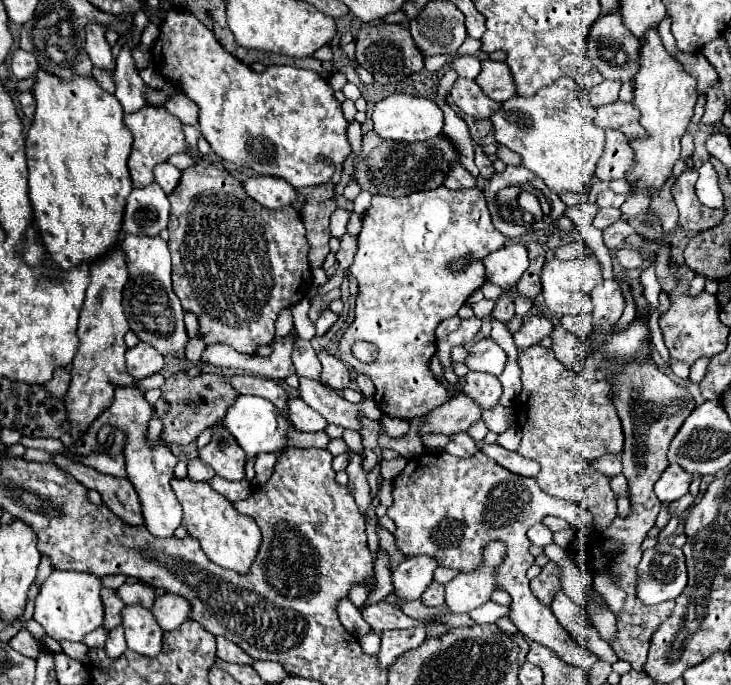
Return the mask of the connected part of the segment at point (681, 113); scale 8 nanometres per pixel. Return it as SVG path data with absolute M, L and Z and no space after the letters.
M649 30L645 34L645 42L641 44L641 68L633 80L635 84L635 98L633 104L641 110L641 126L649 132L649 138L633 140L631 148L635 152L635 168L629 172L627 180L633 184L635 192L655 192L661 188L671 170L673 164L679 160L679 138L683 132L687 132L687 126L693 118L693 108L697 100L697 80L689 76L683 66L663 48L663 42L659 38L657 30Z

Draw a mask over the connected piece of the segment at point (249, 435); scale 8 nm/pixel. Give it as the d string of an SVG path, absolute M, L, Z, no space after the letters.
M239 396L237 402L229 408L229 412L223 418L223 426L235 436L239 446L249 454L255 456L259 452L281 452L287 442L287 430L291 426L289 420L285 420L283 414L265 398L259 396Z

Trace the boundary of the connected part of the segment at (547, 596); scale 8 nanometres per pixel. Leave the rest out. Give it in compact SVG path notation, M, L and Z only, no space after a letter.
M547 562L537 578L533 578L533 594L546 606L550 606L555 594L561 590L561 568L555 562Z

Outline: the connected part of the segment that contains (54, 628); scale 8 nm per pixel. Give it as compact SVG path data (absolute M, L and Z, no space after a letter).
M53 570L49 578L41 584L41 590L35 598L33 618L45 628L45 632L61 640L81 642L81 638L103 624L103 604L101 604L101 580L93 574L81 572L63 572Z

